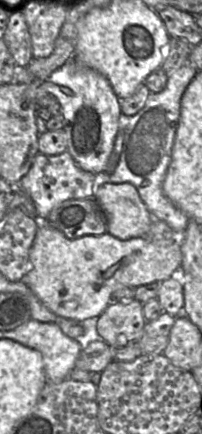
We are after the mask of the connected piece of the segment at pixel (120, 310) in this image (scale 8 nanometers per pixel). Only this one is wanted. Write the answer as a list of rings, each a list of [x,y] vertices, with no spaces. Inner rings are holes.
[[[135,299],[109,304],[99,315],[96,325],[102,340],[111,348],[125,347],[129,343],[138,342],[147,322],[142,305]]]

